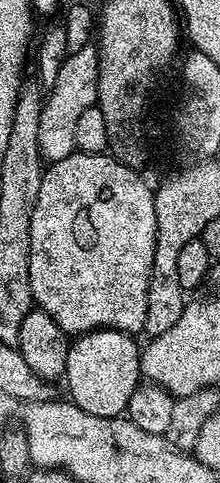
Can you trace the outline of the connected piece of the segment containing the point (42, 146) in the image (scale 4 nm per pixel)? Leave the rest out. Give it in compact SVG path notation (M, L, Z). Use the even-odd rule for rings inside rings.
M92 46L69 52L58 70L58 78L54 78L43 97L42 114L38 118L38 150L41 160L48 164L62 162L62 158L71 156L76 151L74 134L78 118L97 103L96 79L99 61L97 49Z

